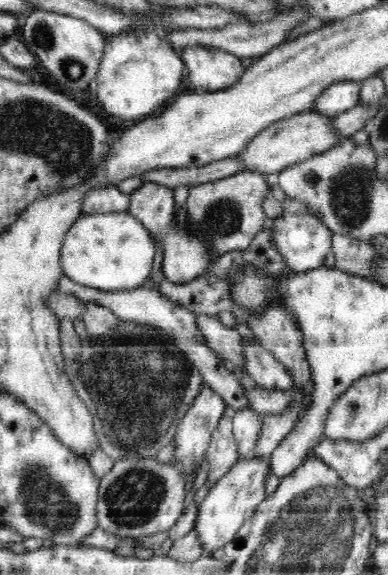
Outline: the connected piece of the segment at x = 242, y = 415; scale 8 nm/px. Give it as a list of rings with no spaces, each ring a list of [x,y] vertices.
[[[253,408],[237,410],[232,419],[232,432],[241,457],[251,457],[262,428],[263,415]]]

